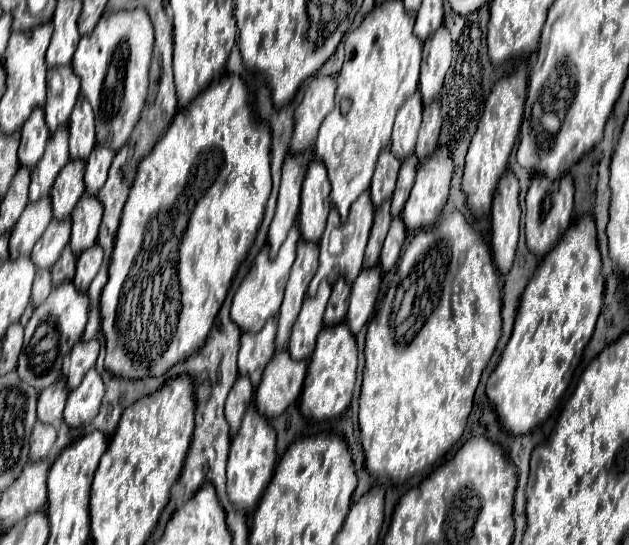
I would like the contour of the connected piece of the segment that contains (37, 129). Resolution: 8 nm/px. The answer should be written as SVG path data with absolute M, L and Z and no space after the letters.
M32 110L28 122L24 122L22 126L22 142L18 150L20 164L32 170L36 162L42 158L48 138L50 138L50 130L44 122L44 110Z

